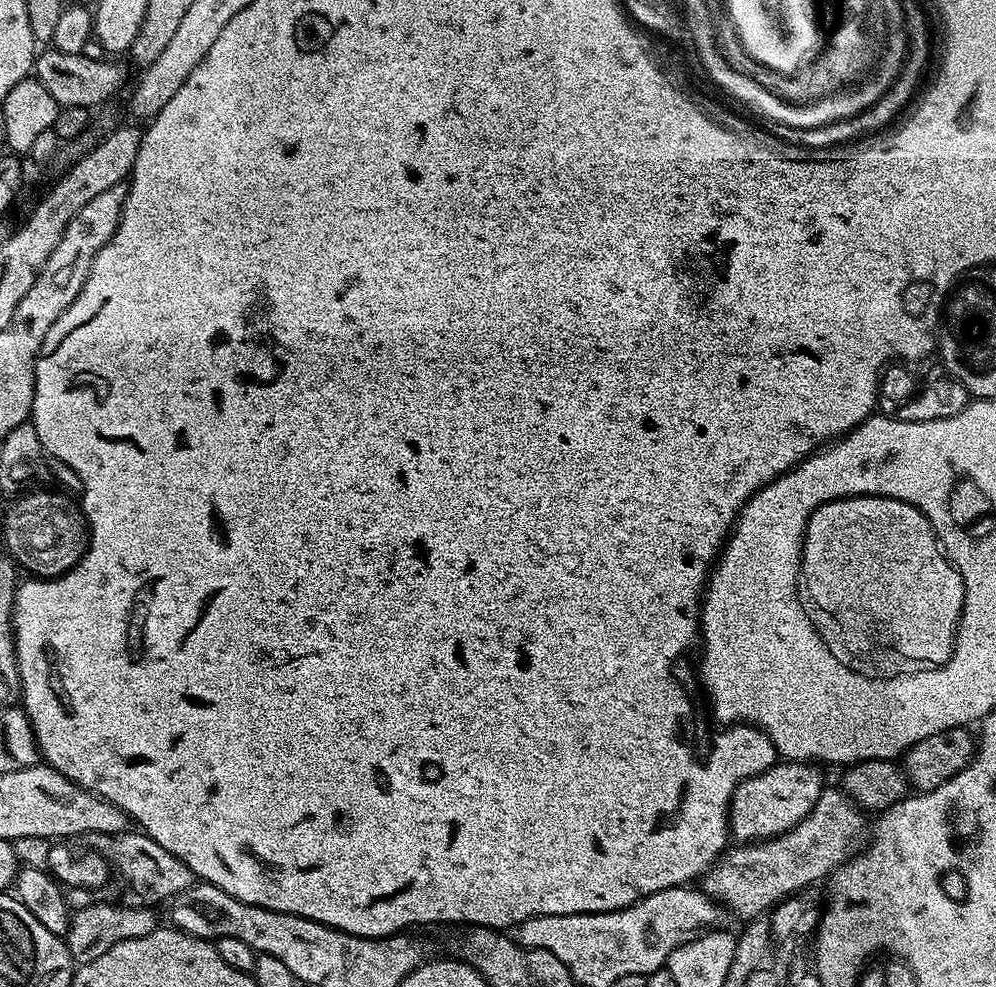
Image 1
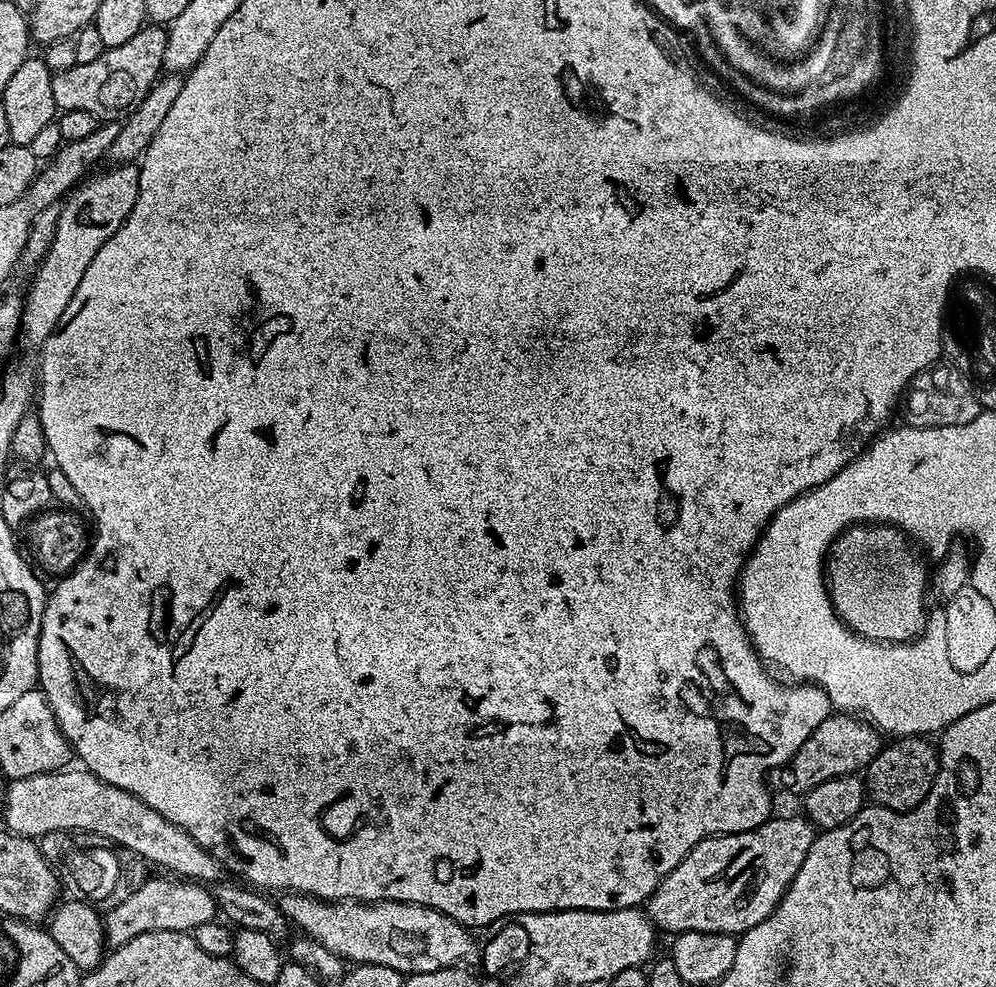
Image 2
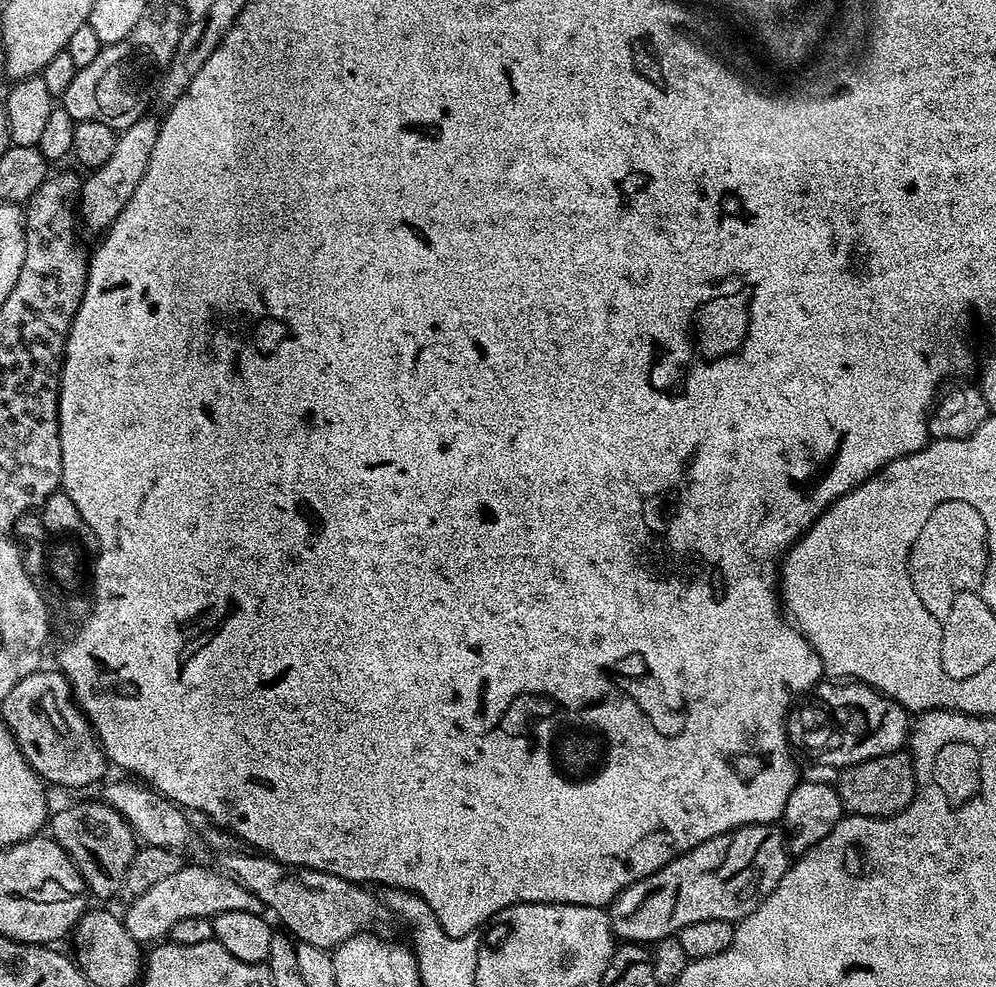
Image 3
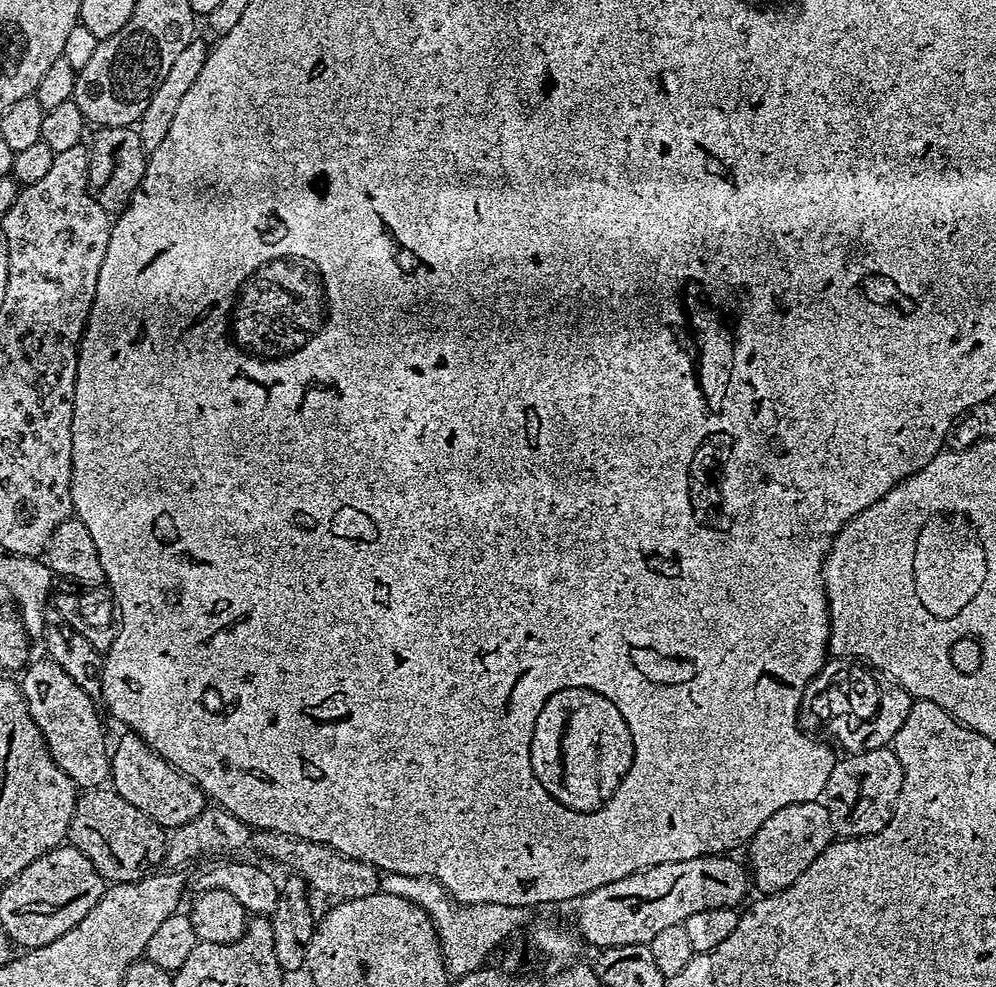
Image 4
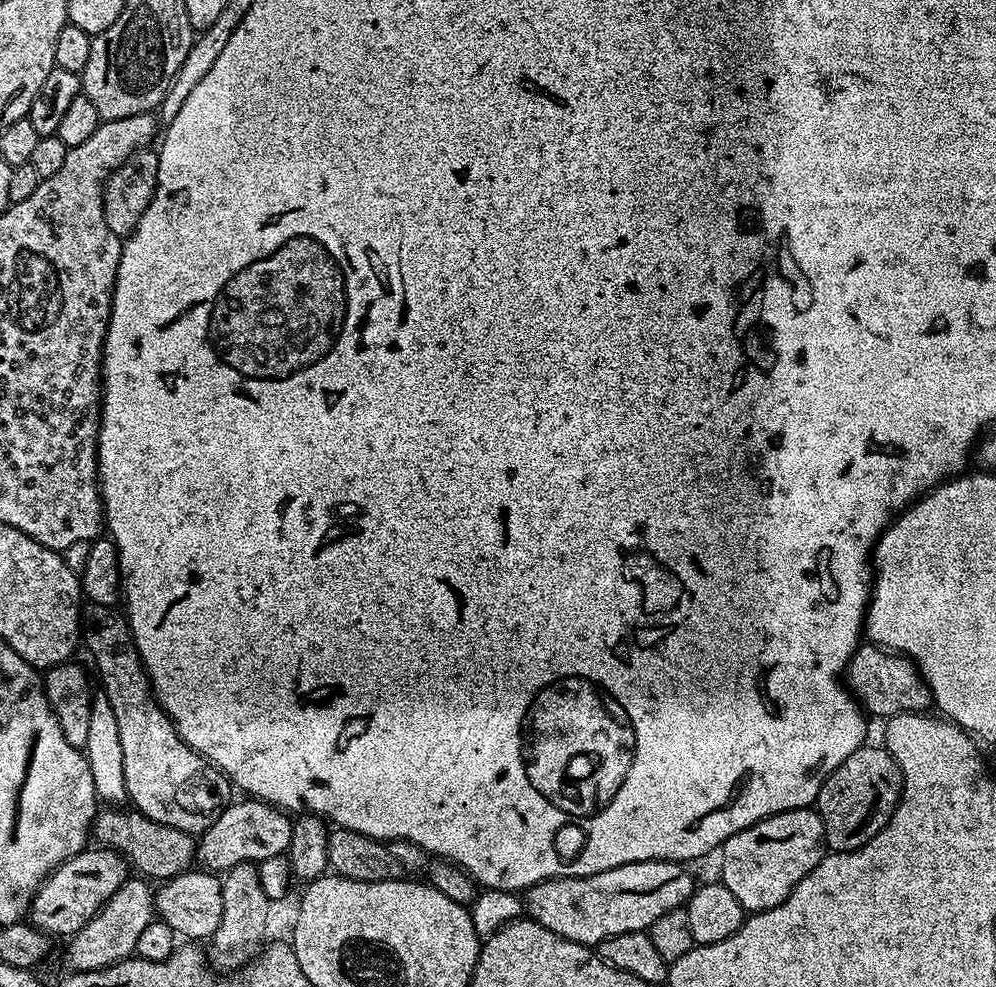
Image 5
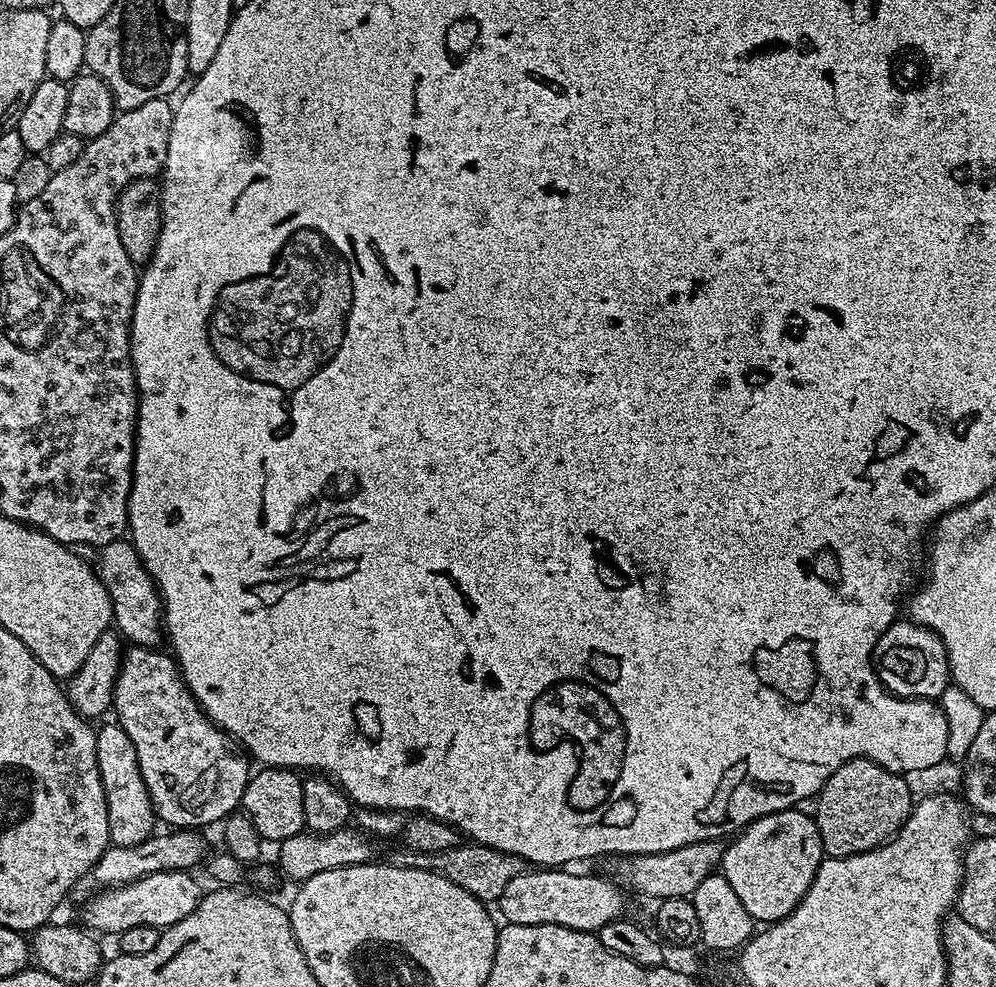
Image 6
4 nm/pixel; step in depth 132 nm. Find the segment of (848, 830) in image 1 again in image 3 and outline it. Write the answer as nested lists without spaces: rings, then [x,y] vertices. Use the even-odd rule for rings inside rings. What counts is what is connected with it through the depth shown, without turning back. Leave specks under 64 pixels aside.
[[[775,823],[735,828],[683,852],[665,868],[623,888],[607,905],[608,920],[621,941],[645,946],[676,936],[690,926],[690,922],[738,922],[778,886],[789,863],[790,849],[785,833]]]

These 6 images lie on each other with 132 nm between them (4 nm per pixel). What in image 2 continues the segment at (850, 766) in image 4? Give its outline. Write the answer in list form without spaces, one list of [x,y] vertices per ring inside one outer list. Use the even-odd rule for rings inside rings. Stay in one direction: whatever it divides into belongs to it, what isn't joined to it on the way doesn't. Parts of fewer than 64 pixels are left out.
[[[923,735],[902,736],[898,742],[881,747],[880,752],[868,763],[866,792],[881,808],[895,812],[909,812],[917,808],[930,794],[938,767],[938,748]]]

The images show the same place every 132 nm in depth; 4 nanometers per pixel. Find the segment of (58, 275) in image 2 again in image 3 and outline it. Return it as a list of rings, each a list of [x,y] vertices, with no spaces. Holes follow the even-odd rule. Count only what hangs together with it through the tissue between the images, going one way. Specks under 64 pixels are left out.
[[[145,114],[138,122],[134,122],[129,128],[123,129],[116,137],[114,151],[110,158],[102,162],[98,169],[89,171],[86,179],[80,186],[80,198],[78,201],[78,216],[92,232],[103,233],[122,214],[126,202],[138,190],[138,182],[146,174],[146,166],[150,162],[150,154],[154,150],[154,142],[158,142],[161,121],[155,120],[152,114]]]

